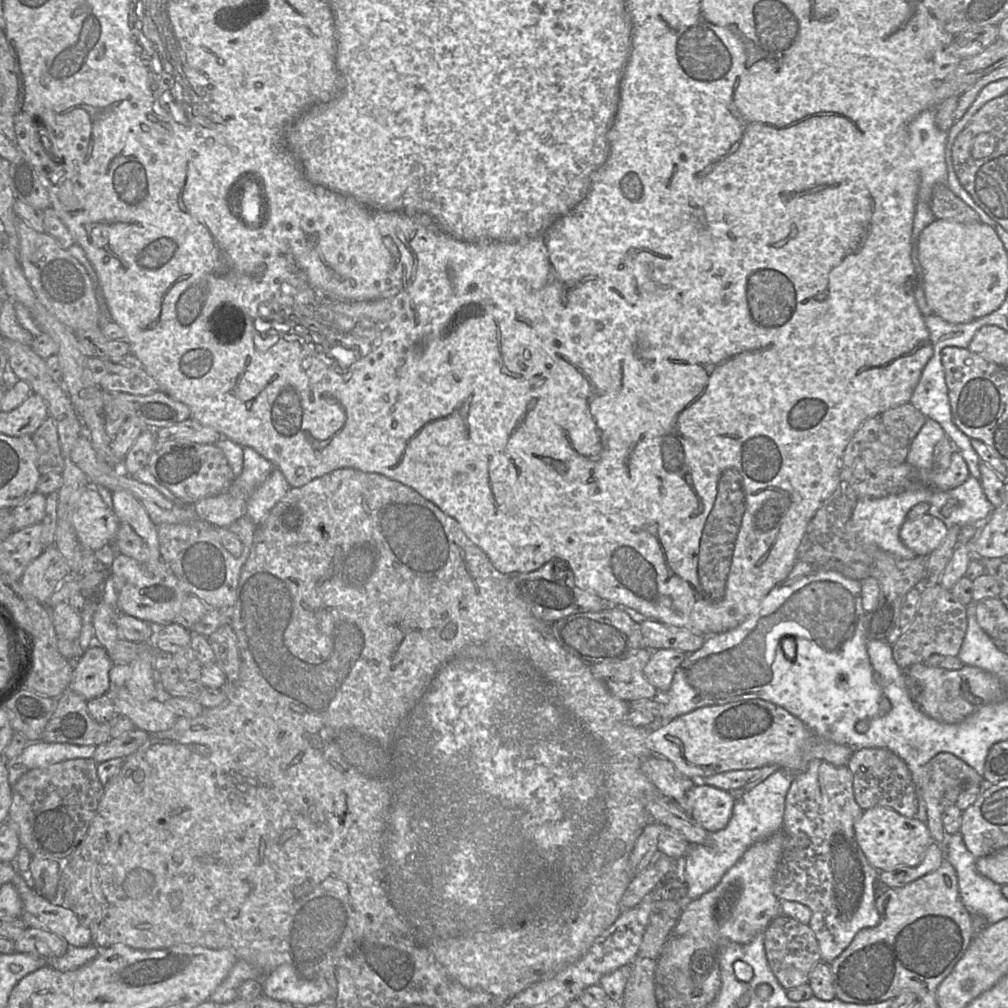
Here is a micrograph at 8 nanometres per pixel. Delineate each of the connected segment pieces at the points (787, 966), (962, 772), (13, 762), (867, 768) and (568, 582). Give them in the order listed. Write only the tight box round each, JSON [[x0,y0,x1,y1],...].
[[764,915,822,990],[920,753,985,843],[6,741,96,785],[847,748,918,818],[508,558,617,622]]

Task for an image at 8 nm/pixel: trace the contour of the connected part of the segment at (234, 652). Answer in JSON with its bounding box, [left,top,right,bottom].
[208,624,240,681]

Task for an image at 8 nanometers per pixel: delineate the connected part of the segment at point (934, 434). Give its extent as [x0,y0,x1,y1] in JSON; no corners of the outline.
[906,419,946,470]

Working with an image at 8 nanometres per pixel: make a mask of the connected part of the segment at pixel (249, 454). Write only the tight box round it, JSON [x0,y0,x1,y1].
[188,447,273,527]

